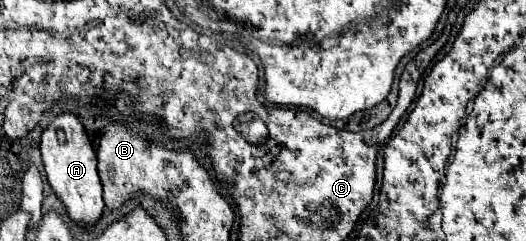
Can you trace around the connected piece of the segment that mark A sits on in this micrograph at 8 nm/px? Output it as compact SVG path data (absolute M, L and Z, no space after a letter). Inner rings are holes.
M63 111L59 113L41 133L41 157L43 157L43 165L45 165L45 173L47 179L53 187L53 191L57 193L57 197L63 201L63 205L67 207L67 213L73 221L77 223L85 223L91 225L95 223L103 209L103 189L101 189L101 181L97 175L97 155L95 149L91 147L91 141L85 133L85 127L81 125L79 117L71 111ZM59 131L65 133L65 143L59 141Z

